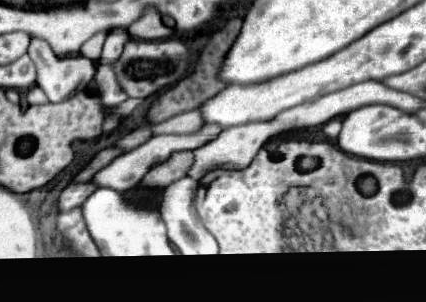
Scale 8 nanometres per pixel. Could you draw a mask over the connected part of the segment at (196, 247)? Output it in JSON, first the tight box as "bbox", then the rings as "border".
{"bbox":[161,177,219,257],"border":[[[183,177],[175,183],[171,183],[165,193],[163,193],[163,201],[161,201],[161,215],[167,223],[167,231],[169,231],[169,241],[181,251],[183,257],[217,257],[219,255],[219,247],[217,241],[211,237],[211,233],[203,227],[203,223],[197,217],[197,211],[193,207],[193,199],[195,199],[195,191],[197,191],[199,183],[193,181],[191,177]]]}

